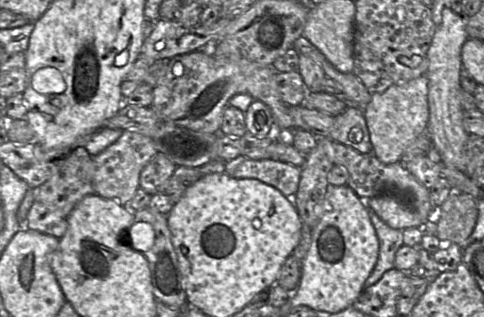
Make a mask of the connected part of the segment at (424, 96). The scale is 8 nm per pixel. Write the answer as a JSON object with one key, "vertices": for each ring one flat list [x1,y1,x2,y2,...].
{"vertices":[[426,75,390,86,382,93,372,94,371,101,363,109,363,115,370,134,373,154,384,164,399,162,410,144,427,131,429,120,428,80]]}

